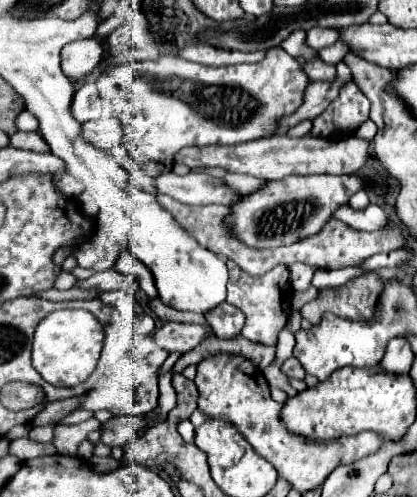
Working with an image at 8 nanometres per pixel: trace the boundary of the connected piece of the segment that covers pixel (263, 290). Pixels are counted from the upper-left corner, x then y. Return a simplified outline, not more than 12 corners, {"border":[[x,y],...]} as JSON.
{"border":[[226,261],[226,303],[246,315],[242,337],[276,345],[290,317],[290,271],[262,277]]}

